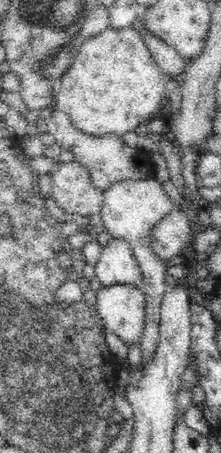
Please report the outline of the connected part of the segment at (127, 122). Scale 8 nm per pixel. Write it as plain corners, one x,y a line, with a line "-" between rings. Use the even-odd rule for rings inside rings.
107,26
83,42
73,64
57,82
52,107
68,114
72,126
90,137
123,135
159,115
165,76
138,33
138,26

